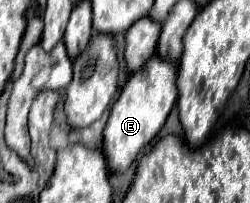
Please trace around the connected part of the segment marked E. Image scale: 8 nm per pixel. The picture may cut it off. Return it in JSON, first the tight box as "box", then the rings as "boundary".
{"box":[103,55,177,173],"boundary":[[[155,55],[125,83],[121,97],[111,107],[111,115],[103,129],[103,153],[113,173],[125,173],[137,159],[139,151],[145,145],[149,145],[153,137],[159,133],[159,129],[163,127],[169,111],[177,101],[175,79],[177,79],[175,63]]]}

